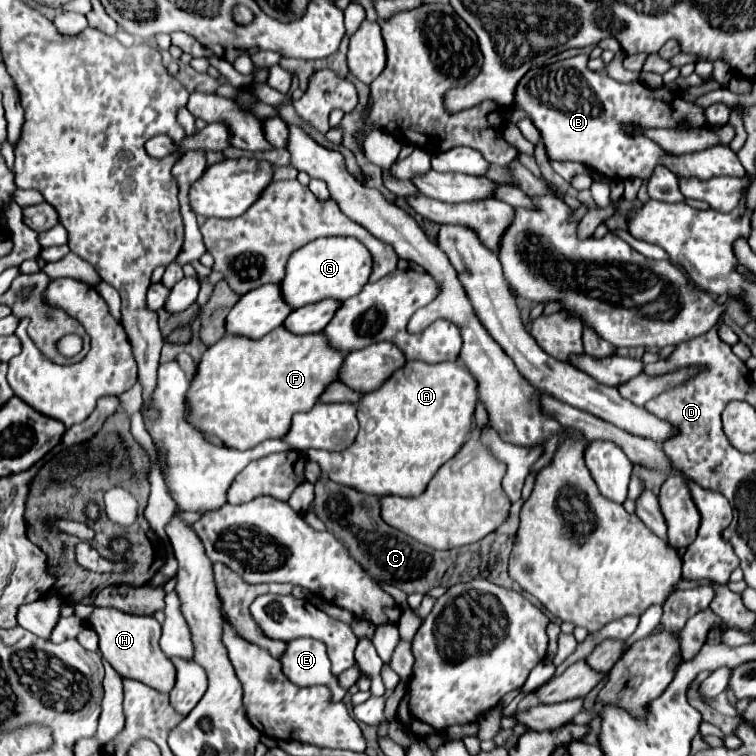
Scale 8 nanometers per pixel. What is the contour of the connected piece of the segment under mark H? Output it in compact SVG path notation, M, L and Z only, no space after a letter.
M95 608L87 626L99 636L99 652L125 678L145 682L161 692L171 692L175 686L175 666L159 648L161 624L153 616L133 616L115 608Z

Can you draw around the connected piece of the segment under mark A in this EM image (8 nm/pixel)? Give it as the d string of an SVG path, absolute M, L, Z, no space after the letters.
M409 360L381 388L363 394L357 406L361 430L347 450L343 452L307 450L305 454L309 460L315 460L331 480L351 486L359 492L377 496L395 494L403 498L419 496L421 492L425 492L425 486L435 476L435 472L447 460L451 460L469 438L475 406L477 406L477 380L467 368L455 362L427 364L421 360Z

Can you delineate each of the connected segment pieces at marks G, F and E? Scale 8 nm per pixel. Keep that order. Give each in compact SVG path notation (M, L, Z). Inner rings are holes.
M317 238L293 252L293 256L289 258L287 274L281 282L283 298L293 308L301 308L325 298L351 298L353 294L359 294L369 282L371 268L373 258L369 250L365 250L365 246L361 246L361 242L357 242L355 238Z
M279 326L261 340L227 334L217 344L207 348L199 362L197 374L191 380L191 390L187 394L191 408L189 422L207 436L217 436L227 446L237 450L249 450L267 438L283 438L289 432L291 416L311 410L317 404L317 398L325 392L325 386L339 378L343 360L345 354L339 348L333 348L323 332L295 336L287 328Z
M299 638L287 644L281 656L283 672L297 686L317 686L325 684L333 692L333 700L341 702L345 688L339 686L337 676L331 672L331 662L323 642L315 638Z

